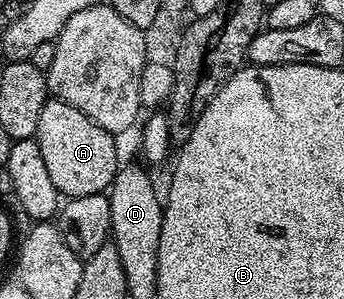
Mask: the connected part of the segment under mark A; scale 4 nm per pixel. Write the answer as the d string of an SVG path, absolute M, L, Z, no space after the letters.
M47 100L44 104L44 112L40 112L40 124L36 141L40 153L44 155L44 164L48 167L52 184L56 184L59 195L67 199L80 196L92 196L93 194L106 194L110 185L114 183L114 177L118 175L120 159L118 159L118 146L115 135L110 134L100 124L93 122L80 108L72 108L72 104L57 100Z

